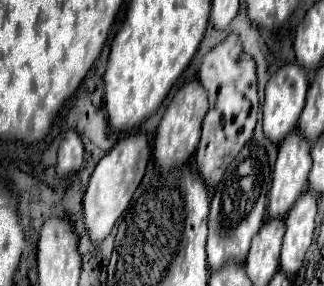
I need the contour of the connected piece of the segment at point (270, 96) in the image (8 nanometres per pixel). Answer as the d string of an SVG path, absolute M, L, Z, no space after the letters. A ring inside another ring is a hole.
M286 63L270 77L264 97L264 133L272 143L278 145L296 127L306 91L308 77L298 63Z

